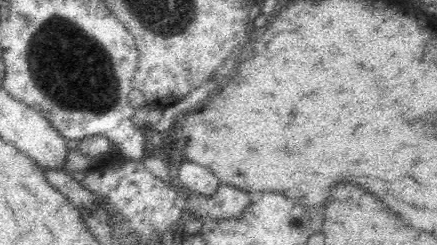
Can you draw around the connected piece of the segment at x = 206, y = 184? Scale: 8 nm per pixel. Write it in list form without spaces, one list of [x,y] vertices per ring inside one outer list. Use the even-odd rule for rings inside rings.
[[[189,160],[179,163],[178,178],[188,191],[201,195],[211,195],[220,183],[211,170]]]

